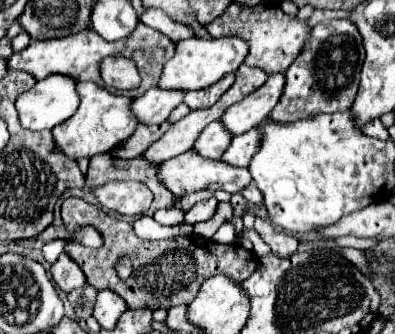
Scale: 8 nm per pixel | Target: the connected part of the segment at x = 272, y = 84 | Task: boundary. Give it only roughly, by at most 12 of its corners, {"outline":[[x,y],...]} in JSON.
{"outline":[[285,75],[233,103],[221,117],[231,135],[267,119],[281,97]]}

